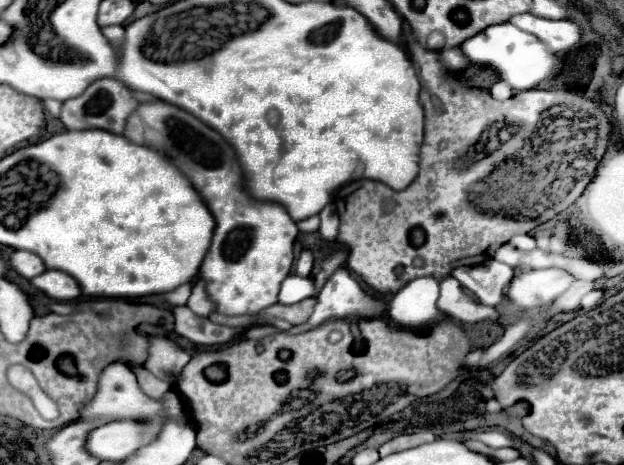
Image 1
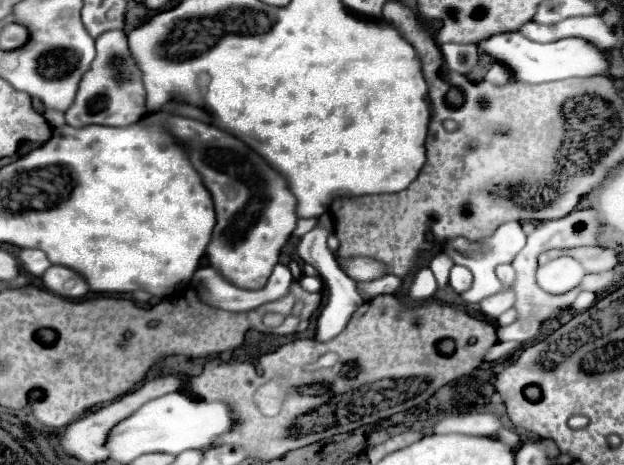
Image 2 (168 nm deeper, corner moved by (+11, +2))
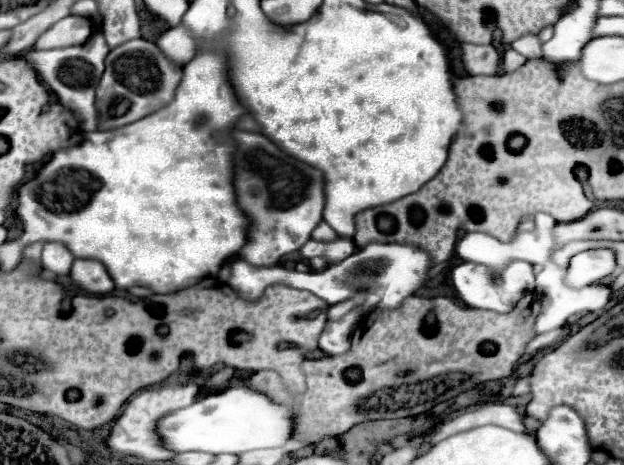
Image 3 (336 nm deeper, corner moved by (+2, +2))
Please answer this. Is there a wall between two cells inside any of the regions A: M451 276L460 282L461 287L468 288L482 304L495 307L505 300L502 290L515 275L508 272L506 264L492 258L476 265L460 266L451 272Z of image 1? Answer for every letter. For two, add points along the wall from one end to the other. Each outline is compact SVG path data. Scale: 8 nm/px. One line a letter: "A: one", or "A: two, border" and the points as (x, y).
A: one

